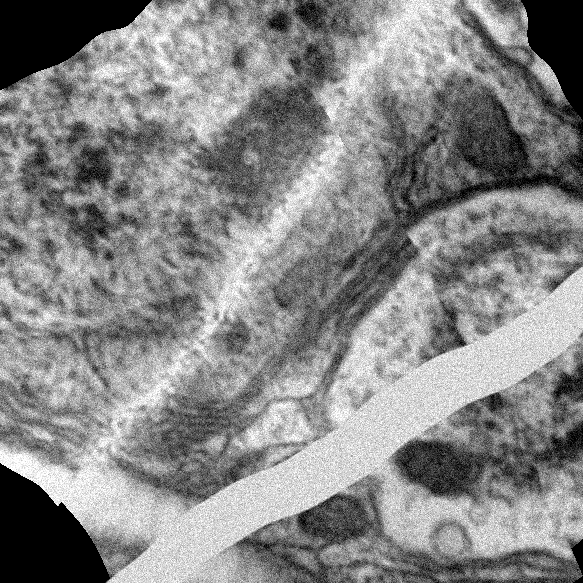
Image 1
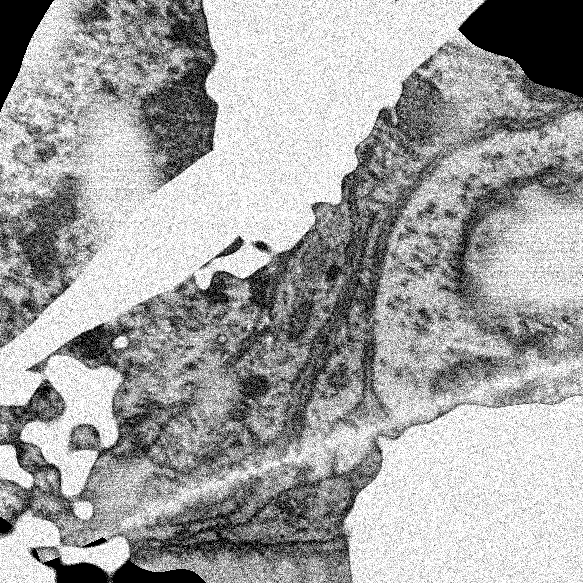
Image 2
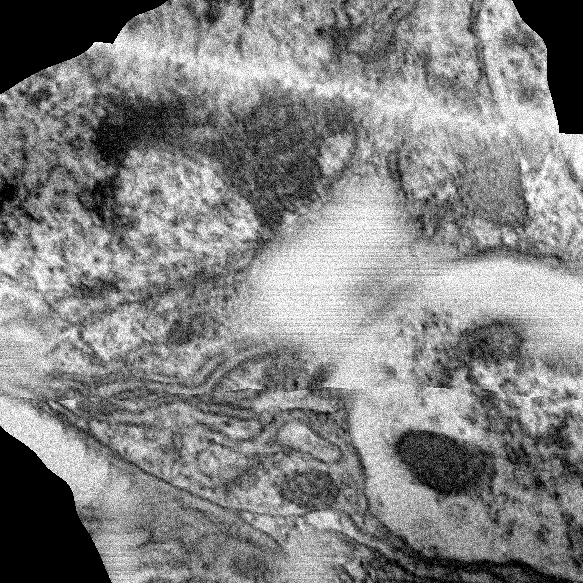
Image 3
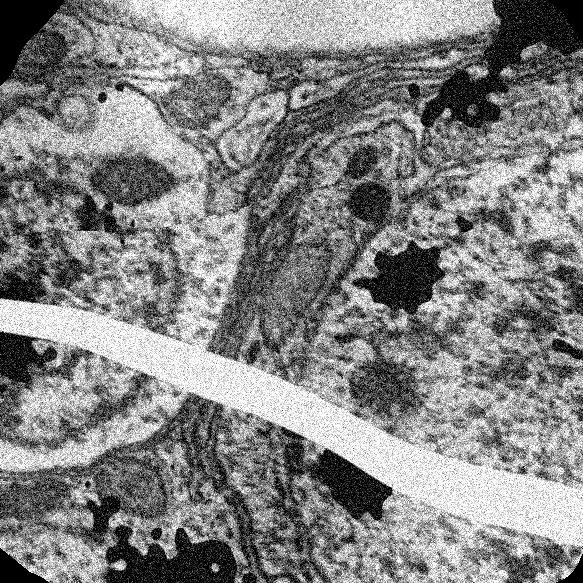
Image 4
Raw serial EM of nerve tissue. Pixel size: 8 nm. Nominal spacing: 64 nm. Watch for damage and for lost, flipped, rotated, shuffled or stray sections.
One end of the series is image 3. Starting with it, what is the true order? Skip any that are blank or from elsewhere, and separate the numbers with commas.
3, 2, 1, 4

